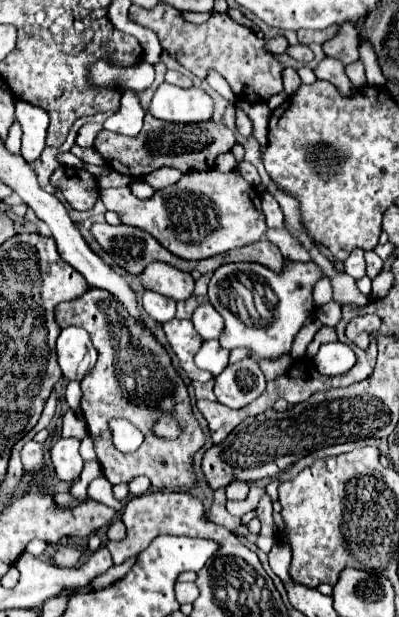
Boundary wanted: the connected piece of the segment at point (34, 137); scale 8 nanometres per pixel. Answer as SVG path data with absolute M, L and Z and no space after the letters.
M16 100L16 120L22 126L22 158L26 162L36 160L44 150L46 128L50 124L46 110L38 106L30 106L28 102Z

